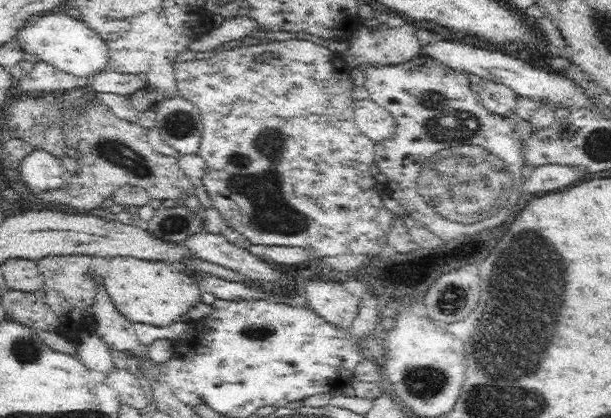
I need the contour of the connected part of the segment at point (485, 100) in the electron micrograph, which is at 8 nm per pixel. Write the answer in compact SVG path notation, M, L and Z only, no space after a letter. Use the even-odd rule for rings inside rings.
M485 79L482 83L479 81L479 83L476 90L483 106L491 114L507 116L509 112L515 112L519 97L515 91L491 79Z

